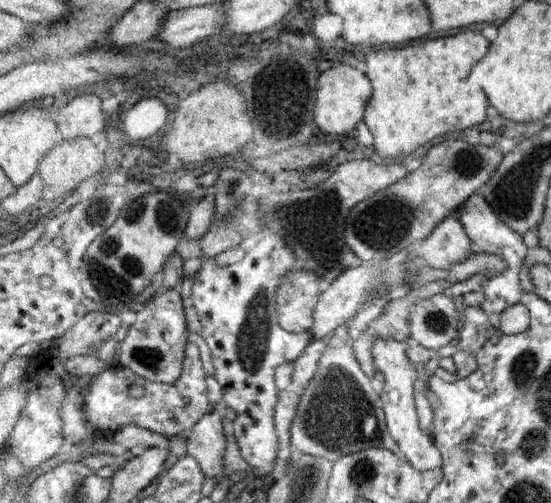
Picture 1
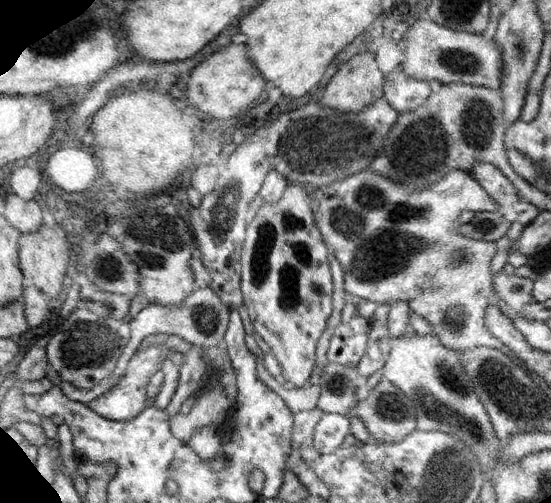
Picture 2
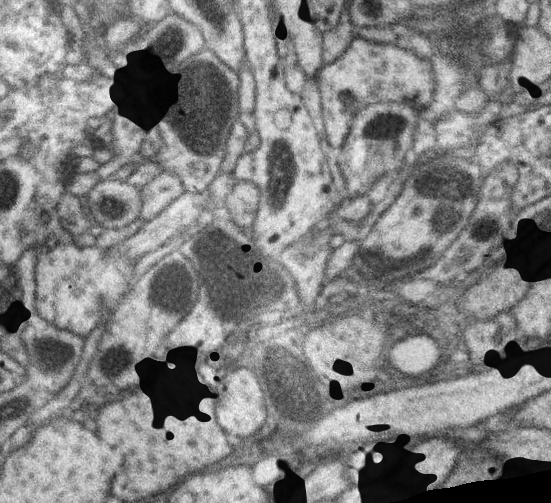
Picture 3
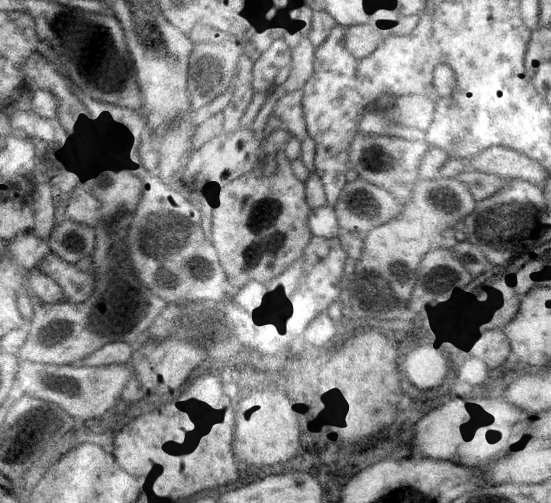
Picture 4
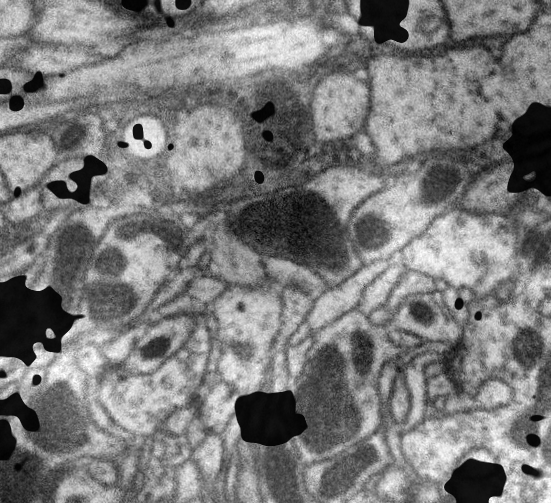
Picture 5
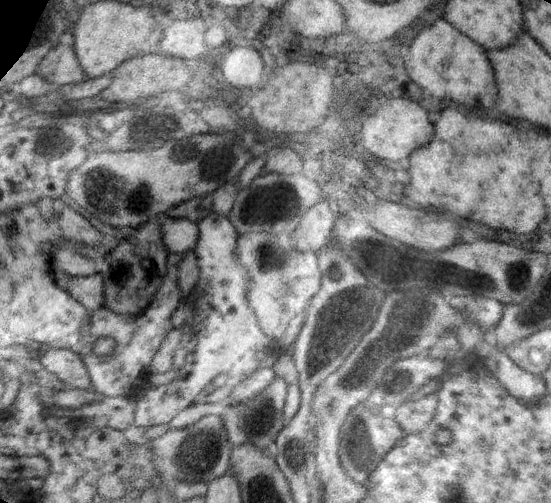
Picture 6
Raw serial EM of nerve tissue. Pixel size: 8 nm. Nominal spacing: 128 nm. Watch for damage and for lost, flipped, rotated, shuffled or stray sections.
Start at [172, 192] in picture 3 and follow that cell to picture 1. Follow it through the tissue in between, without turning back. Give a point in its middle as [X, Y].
[394, 326]

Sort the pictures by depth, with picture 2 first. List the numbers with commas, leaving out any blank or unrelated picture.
2, 4, 6, 1, 3, 5

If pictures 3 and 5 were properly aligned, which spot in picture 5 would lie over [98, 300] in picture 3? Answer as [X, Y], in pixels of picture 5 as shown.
[454, 233]

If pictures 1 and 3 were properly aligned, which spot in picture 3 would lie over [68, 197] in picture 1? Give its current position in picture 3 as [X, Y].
[498, 264]

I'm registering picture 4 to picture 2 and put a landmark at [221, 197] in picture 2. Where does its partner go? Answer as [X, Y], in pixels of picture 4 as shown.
[309, 313]

